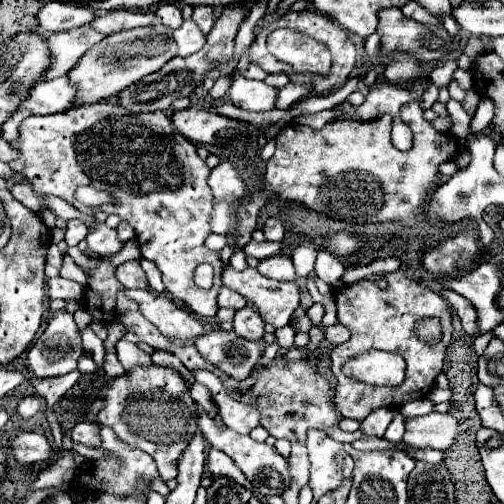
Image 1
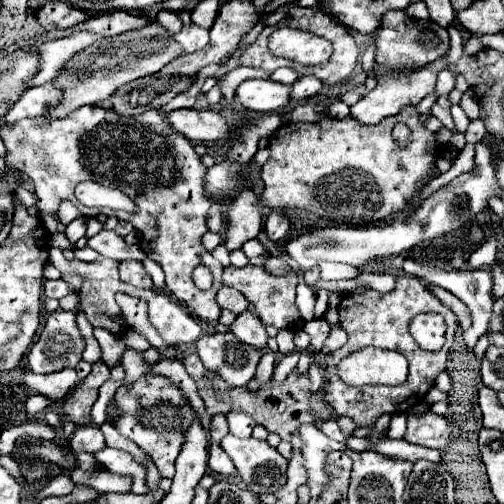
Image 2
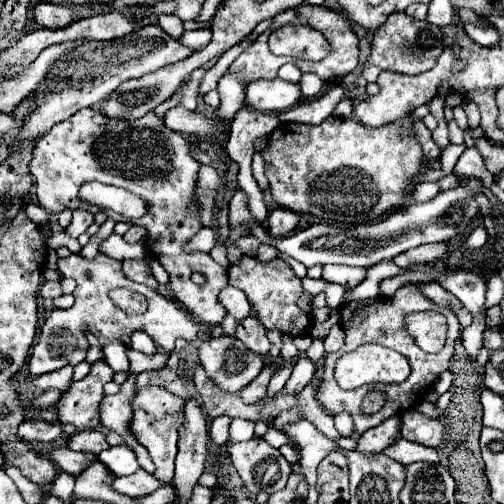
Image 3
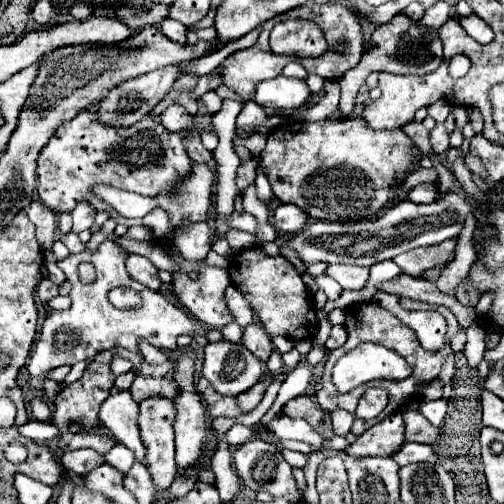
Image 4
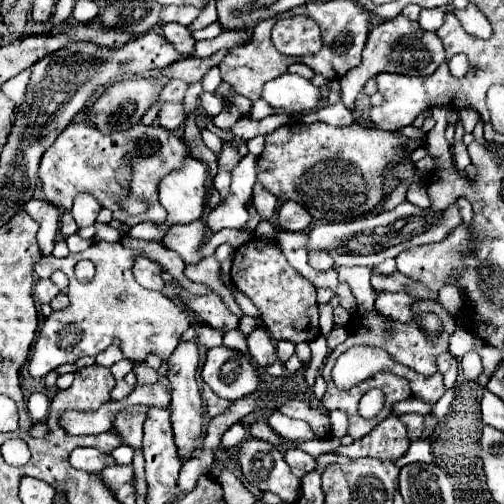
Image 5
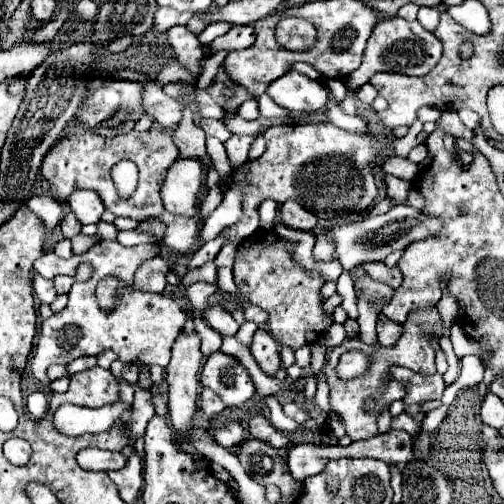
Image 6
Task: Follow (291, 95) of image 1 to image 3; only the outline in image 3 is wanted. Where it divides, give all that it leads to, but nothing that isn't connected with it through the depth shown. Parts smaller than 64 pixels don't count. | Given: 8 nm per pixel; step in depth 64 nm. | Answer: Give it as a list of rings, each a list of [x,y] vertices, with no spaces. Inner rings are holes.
[[[302,74],[302,80],[300,80],[302,98],[314,98],[318,92],[322,92],[322,88],[324,88],[324,82],[316,74]]]

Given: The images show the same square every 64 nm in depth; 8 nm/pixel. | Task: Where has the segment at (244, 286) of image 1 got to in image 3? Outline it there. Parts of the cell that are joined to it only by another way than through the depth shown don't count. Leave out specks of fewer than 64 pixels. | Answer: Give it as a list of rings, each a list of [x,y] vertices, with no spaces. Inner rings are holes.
[[[242,256],[242,260],[238,264],[228,268],[228,284],[234,288],[240,288],[246,294],[258,320],[268,330],[274,328],[274,330],[290,334],[290,336],[298,336],[298,334],[308,332],[312,318],[296,306],[296,300],[302,292],[302,284],[300,284],[300,278],[292,272],[292,268],[284,260],[276,258],[270,262],[260,262],[256,258]]]

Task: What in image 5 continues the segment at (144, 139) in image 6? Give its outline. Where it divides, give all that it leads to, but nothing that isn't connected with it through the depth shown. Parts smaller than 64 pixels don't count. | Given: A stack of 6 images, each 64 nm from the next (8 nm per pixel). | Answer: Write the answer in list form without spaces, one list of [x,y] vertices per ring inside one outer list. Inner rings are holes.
[[[86,116],[82,120],[74,120],[68,124],[56,142],[44,152],[42,162],[40,162],[40,180],[42,180],[42,194],[44,198],[62,208],[70,210],[72,202],[78,194],[90,194],[94,196],[102,208],[112,210],[112,216],[120,220],[126,226],[134,226],[138,222],[154,222],[154,224],[164,224],[166,222],[166,212],[160,208],[158,202],[158,184],[160,180],[182,168],[186,160],[186,146],[184,142],[174,134],[164,130],[158,124],[136,124],[126,132],[112,132],[112,134],[102,134]],[[122,164],[130,164],[132,168],[132,178],[128,186],[118,184],[116,180],[116,170]],[[124,192],[136,194],[144,198],[150,206],[144,214],[140,216],[126,216],[114,202],[114,196],[120,196]]]

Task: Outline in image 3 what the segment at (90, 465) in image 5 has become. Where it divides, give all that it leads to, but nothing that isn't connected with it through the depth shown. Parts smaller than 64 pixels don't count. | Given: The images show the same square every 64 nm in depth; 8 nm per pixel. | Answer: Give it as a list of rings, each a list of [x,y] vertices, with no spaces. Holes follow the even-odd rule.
[[[54,448],[50,450],[48,458],[56,462],[64,472],[68,474],[80,474],[92,460],[96,460],[94,454],[84,454],[84,452],[74,452],[70,448]]]

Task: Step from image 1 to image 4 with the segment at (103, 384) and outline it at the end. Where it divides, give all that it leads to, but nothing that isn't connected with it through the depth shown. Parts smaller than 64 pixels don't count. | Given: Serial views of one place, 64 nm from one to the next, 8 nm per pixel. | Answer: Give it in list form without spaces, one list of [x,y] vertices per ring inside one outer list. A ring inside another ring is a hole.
[[[150,396],[142,400],[140,404],[140,418],[138,428],[142,436],[142,444],[146,448],[146,458],[150,462],[150,474],[156,484],[156,496],[160,498],[160,492],[164,492],[166,484],[172,484],[176,476],[176,462],[174,462],[174,420],[176,420],[176,404],[172,398],[164,396]]]

